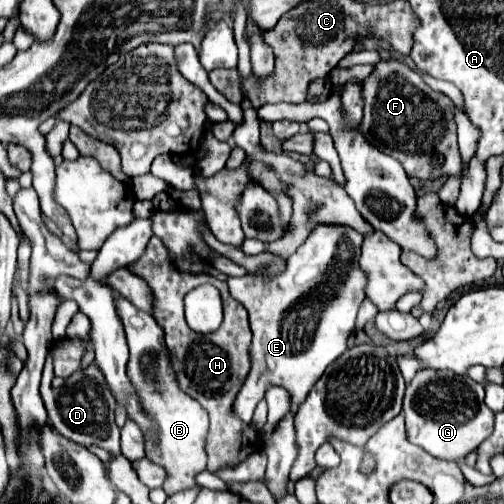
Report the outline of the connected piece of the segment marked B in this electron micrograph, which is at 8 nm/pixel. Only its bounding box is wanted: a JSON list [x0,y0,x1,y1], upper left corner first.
[116,295,208,495]

